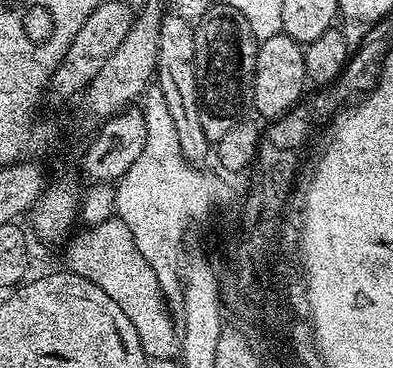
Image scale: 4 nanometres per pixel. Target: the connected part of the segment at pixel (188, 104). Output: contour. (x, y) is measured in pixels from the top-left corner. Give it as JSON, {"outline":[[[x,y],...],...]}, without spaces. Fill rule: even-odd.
{"outline":[[[182,16],[177,21],[177,27],[162,28],[159,33],[156,52],[156,80],[159,83],[159,97],[165,101],[169,117],[176,126],[177,139],[181,144],[182,156],[188,164],[199,167],[199,153],[212,152],[212,144],[205,137],[201,127],[199,104],[196,101],[195,73],[195,32],[192,24]]]}

